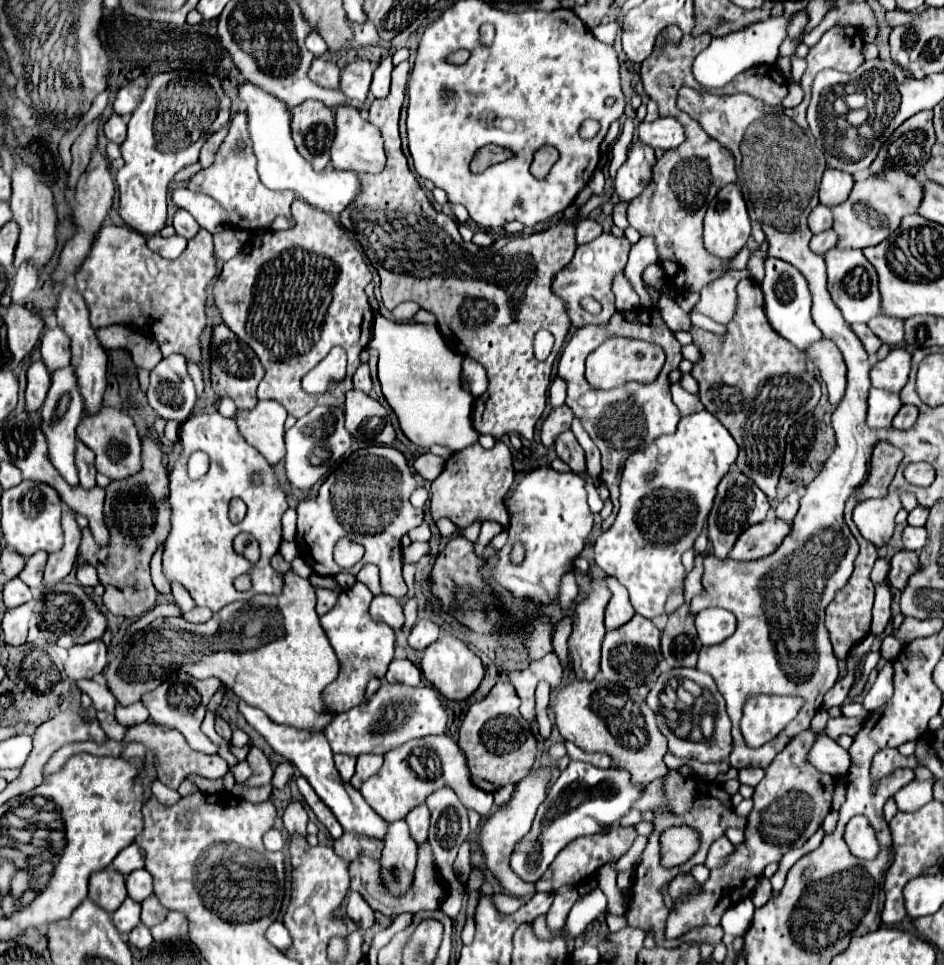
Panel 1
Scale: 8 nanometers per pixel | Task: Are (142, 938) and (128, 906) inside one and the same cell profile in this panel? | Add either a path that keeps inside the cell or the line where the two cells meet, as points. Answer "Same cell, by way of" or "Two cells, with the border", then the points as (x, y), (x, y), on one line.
Two cells, with the border (127, 938), (128, 935), (131, 933), (131, 930), (133, 930), (133, 928), (136, 928), (141, 923)

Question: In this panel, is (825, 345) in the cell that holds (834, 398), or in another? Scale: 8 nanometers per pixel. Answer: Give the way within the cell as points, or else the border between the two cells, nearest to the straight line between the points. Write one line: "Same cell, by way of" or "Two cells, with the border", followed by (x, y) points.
Same cell, by way of (832, 372)

